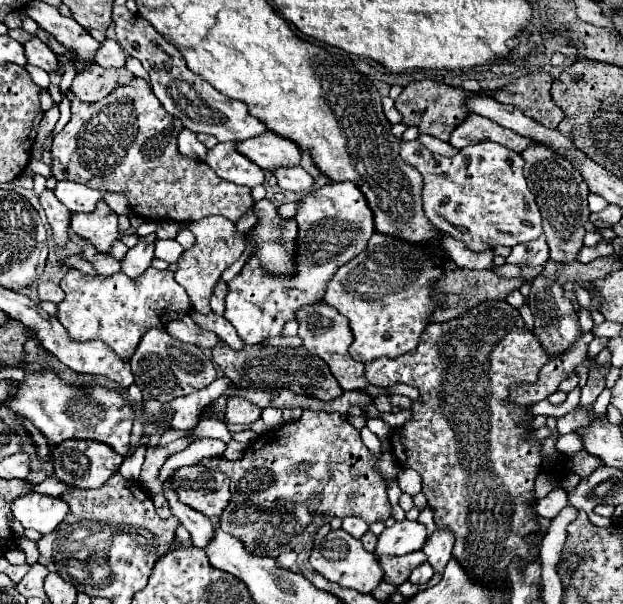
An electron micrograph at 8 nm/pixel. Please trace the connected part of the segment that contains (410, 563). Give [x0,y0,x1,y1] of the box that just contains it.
[380,550,426,586]

